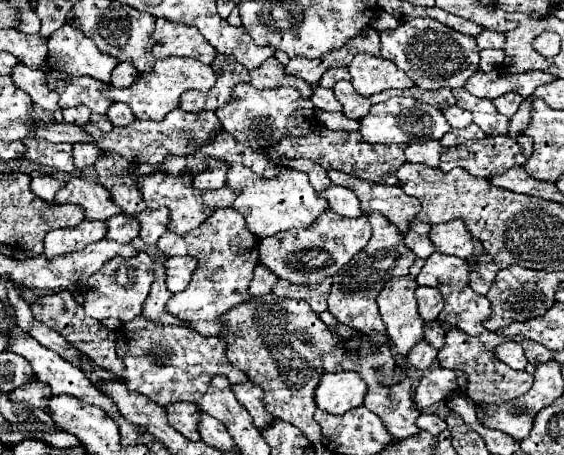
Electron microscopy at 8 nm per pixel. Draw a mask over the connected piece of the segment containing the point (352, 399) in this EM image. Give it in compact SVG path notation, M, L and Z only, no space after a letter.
M357 372L323 374L321 384L315 392L317 408L329 414L345 414L363 404L367 384Z

